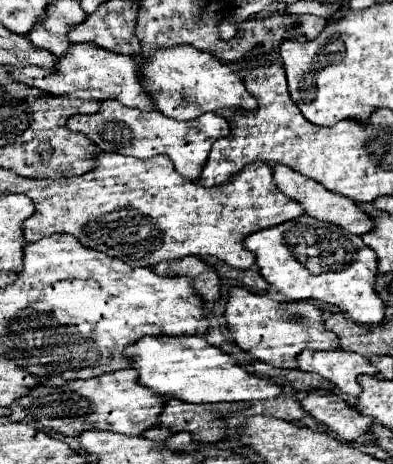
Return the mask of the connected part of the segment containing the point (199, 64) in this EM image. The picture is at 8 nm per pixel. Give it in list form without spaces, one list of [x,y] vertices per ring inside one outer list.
[[[174,45],[156,49],[154,55],[138,53],[138,79],[146,89],[148,97],[154,101],[156,109],[166,117],[178,121],[192,121],[202,113],[216,111],[222,107],[256,109],[254,97],[246,91],[242,77],[226,63],[218,61],[206,51],[198,51],[194,45]]]

